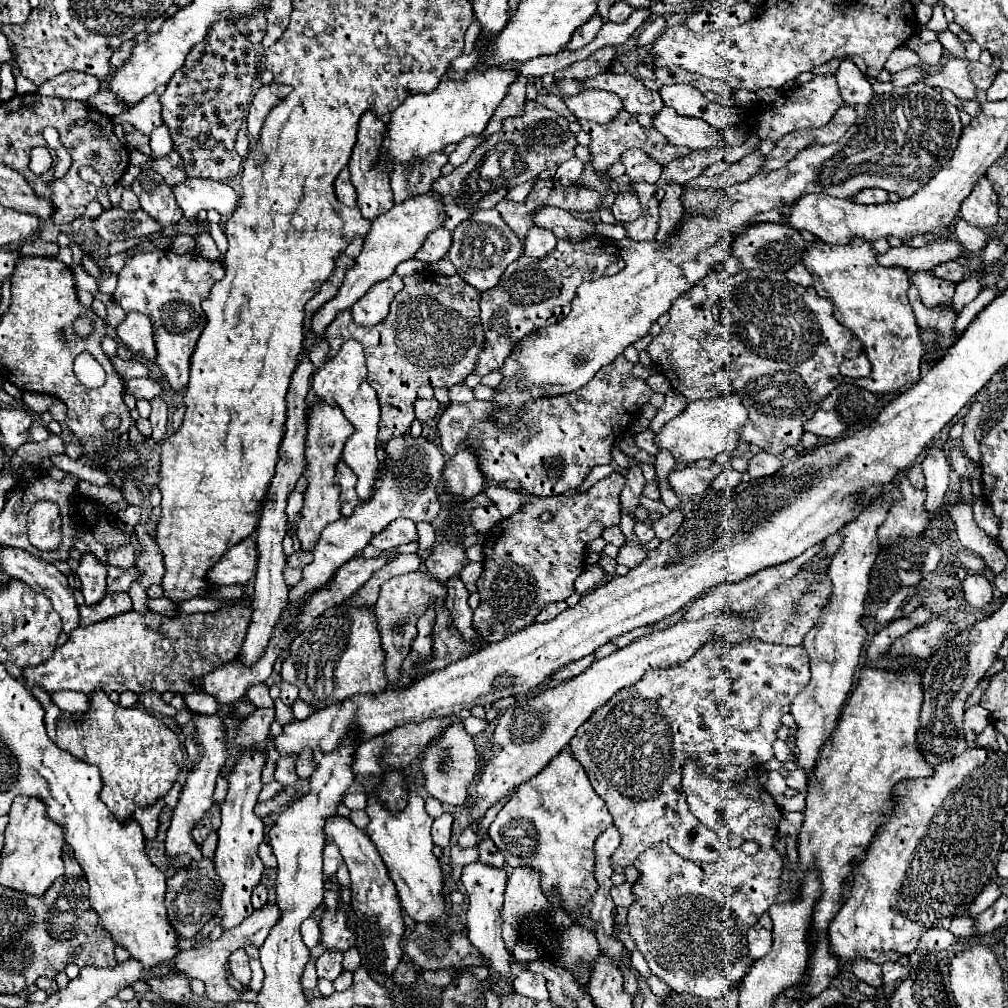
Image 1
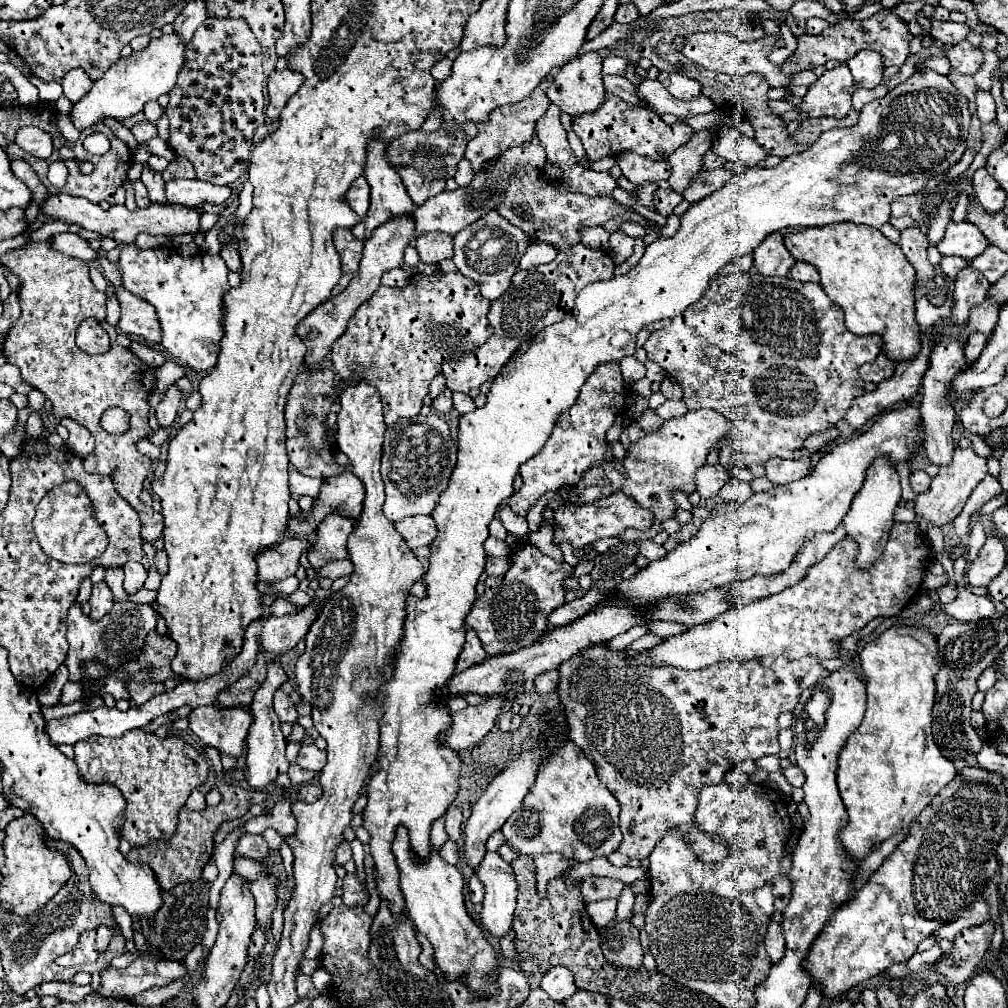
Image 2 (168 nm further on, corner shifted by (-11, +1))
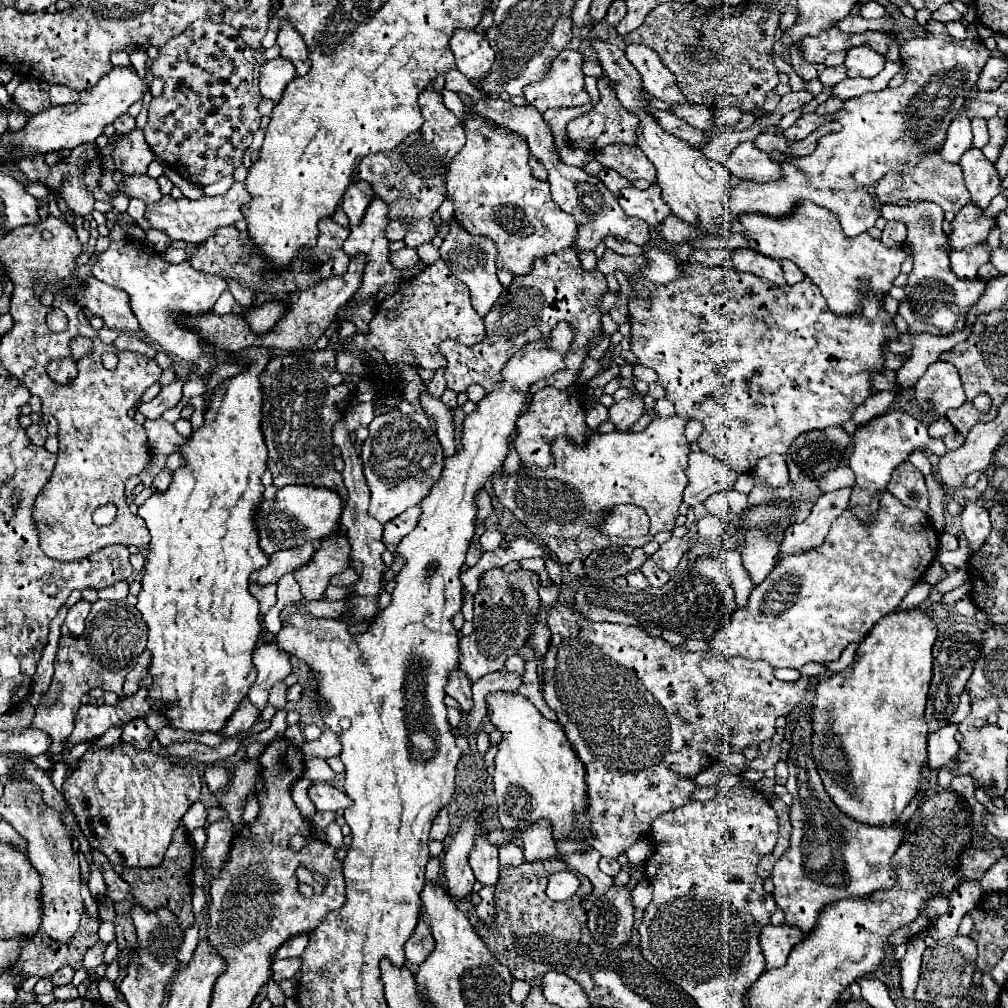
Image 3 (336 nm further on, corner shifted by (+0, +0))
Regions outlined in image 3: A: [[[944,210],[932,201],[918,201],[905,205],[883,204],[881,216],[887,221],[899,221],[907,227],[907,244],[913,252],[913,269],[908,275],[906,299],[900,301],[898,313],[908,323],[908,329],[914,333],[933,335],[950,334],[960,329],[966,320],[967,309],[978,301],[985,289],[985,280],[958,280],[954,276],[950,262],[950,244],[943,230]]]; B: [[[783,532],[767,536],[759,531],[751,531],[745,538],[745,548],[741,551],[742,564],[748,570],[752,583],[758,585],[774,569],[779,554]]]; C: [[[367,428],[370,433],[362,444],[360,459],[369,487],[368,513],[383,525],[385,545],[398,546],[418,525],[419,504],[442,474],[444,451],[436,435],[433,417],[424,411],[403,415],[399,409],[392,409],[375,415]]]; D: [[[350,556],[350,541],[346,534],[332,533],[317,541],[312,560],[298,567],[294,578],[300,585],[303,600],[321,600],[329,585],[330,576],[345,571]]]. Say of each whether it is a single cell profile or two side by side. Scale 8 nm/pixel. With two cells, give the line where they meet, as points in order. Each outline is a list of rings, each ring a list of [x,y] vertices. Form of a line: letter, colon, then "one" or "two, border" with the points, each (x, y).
A: one
B: one
C: two, border (418, 505), (415, 504), (409, 507), (398, 516), (390, 519), (383, 526)
D: one

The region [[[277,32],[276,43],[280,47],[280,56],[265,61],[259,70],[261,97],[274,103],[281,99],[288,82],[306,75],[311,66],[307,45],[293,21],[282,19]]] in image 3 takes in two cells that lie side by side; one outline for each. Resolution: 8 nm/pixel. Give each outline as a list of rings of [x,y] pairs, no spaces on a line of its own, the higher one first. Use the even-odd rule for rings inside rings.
[[[282,19],[278,29],[276,43],[280,47],[280,56],[294,65],[297,77],[302,77],[310,70],[310,59],[304,38],[296,30],[291,19]]]
[[[283,57],[265,61],[259,71],[259,91],[261,97],[266,97],[266,99],[274,103],[281,99],[282,92],[284,92],[288,82],[297,78],[294,65],[287,59],[283,59]]]

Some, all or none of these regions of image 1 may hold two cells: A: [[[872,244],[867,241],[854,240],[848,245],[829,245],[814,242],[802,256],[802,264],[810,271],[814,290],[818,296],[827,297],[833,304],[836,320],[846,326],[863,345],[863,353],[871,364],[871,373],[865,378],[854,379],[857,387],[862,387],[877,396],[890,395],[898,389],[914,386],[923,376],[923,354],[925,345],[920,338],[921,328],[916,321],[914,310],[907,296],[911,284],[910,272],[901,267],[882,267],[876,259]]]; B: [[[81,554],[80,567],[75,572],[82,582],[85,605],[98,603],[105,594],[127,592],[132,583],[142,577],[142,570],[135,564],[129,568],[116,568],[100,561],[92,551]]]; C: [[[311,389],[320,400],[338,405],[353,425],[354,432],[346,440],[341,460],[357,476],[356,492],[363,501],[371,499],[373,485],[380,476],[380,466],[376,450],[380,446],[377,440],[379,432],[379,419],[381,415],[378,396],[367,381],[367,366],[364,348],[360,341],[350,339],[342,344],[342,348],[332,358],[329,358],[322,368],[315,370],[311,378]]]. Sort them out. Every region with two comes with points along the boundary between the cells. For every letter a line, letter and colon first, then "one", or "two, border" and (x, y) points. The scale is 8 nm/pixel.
A: one
B: two, border (107, 565), (106, 579), (105, 593)
C: one

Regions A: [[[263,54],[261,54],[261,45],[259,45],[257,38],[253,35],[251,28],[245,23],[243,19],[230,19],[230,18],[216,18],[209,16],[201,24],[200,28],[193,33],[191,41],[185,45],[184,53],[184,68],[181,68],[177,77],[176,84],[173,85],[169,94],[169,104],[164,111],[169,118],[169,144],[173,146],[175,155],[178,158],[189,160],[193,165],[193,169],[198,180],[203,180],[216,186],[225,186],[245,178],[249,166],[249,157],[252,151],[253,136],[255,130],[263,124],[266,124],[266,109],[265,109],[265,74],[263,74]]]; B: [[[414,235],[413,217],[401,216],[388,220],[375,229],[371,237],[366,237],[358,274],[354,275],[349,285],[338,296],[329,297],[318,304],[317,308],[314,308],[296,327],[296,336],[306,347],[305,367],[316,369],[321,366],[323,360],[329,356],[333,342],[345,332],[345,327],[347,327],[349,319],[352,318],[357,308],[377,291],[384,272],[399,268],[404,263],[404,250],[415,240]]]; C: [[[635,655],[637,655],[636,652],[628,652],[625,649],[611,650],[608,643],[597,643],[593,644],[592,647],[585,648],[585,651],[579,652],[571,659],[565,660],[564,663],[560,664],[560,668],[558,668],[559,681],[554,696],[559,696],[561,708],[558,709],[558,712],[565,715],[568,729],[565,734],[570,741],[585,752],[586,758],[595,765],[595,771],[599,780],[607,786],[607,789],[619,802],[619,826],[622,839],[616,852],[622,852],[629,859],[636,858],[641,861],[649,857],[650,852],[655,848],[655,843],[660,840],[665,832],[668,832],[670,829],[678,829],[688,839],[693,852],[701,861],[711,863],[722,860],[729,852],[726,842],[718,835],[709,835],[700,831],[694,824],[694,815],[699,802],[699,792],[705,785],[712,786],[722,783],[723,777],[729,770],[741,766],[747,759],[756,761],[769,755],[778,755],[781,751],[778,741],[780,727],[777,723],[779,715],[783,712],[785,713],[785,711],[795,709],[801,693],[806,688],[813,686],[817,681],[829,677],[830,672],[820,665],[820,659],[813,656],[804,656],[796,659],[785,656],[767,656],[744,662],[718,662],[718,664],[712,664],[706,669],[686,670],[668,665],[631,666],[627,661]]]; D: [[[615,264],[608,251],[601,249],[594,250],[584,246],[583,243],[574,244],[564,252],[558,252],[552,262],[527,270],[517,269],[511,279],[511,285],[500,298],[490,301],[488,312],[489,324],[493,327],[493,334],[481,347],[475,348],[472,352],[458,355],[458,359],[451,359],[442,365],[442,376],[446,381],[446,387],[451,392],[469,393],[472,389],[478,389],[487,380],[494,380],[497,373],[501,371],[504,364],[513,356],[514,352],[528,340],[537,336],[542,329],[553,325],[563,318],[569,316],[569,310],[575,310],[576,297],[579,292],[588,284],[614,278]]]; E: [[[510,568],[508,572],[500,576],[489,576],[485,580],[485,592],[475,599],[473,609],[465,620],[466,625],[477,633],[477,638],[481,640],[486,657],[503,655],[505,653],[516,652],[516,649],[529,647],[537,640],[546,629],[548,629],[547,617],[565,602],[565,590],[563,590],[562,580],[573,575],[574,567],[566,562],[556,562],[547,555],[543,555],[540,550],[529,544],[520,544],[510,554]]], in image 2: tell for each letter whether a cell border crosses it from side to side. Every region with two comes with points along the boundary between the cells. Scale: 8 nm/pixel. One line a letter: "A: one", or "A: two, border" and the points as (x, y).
A: one
B: one
C: one
D: one
E: one

